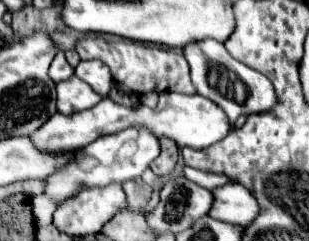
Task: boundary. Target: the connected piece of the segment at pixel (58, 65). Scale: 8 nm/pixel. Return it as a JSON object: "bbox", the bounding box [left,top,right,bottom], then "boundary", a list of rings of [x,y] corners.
{"bbox":[49,52,73,82],"boundary":[[[57,52],[55,60],[51,62],[49,76],[51,76],[51,80],[53,80],[53,82],[63,82],[63,80],[67,80],[67,78],[71,78],[71,76],[73,76],[73,68],[65,62],[63,52]]]}

